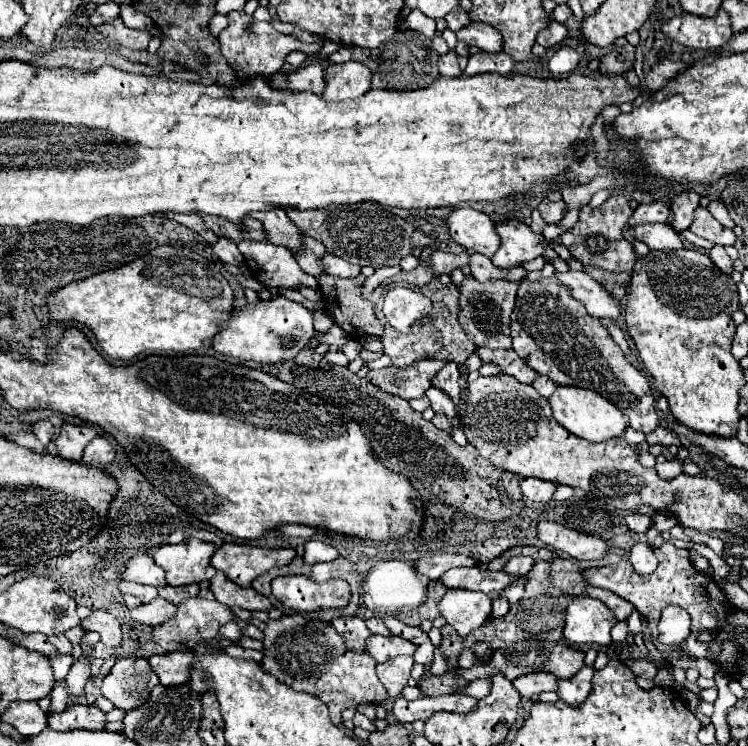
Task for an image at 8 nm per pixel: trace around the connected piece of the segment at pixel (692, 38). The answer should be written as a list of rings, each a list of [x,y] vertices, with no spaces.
[[[718,10],[714,18],[690,16],[682,12],[680,16],[670,18],[662,26],[662,32],[670,40],[688,48],[720,48],[732,36],[730,18],[724,10]]]

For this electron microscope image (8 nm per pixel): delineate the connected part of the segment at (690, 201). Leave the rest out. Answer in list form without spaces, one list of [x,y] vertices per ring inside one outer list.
[[[692,190],[682,192],[672,200],[672,206],[670,206],[672,212],[674,212],[672,228],[676,232],[684,232],[684,230],[690,228],[690,224],[694,220],[694,210],[698,208],[698,200],[700,200],[700,196]]]

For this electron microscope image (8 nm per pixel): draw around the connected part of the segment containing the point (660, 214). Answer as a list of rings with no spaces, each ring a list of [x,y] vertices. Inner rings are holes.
[[[664,202],[638,204],[638,208],[634,210],[634,214],[630,218],[630,226],[638,226],[638,224],[646,224],[646,222],[666,222],[668,214],[670,214],[670,208]]]

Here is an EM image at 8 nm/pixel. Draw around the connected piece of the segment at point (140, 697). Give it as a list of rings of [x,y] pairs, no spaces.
[[[124,658],[118,660],[110,674],[102,682],[102,696],[108,698],[114,708],[124,712],[140,708],[152,688],[158,684],[158,676],[150,668],[148,660],[144,658]]]

